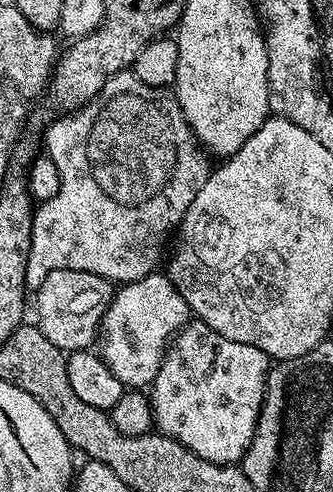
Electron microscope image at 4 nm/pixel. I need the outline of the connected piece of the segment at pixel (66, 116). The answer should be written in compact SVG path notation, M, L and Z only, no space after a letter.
M128 69L114 75L97 93L97 97L90 99L78 111L63 113L58 117L60 119L47 131L45 155L46 158L53 161L53 165L57 165L57 173L61 177L61 189L57 189L57 197L42 200L34 208L31 216L31 248L29 249L29 265L27 266L28 284L32 288L39 287L45 281L45 277L49 277L49 273L53 273L57 269L88 271L94 275L100 275L101 278L115 285L132 283L152 274L158 268L155 266L158 265L163 250L165 250L165 255L173 236L183 223L189 205L193 205L193 197L197 197L197 193L201 193L201 185L205 185L209 174L208 156L201 150L199 140L191 132L191 126L185 121L185 113L181 109L181 105L175 100L174 94L168 88L145 85L145 81L141 81L141 77L137 77L134 70Z

